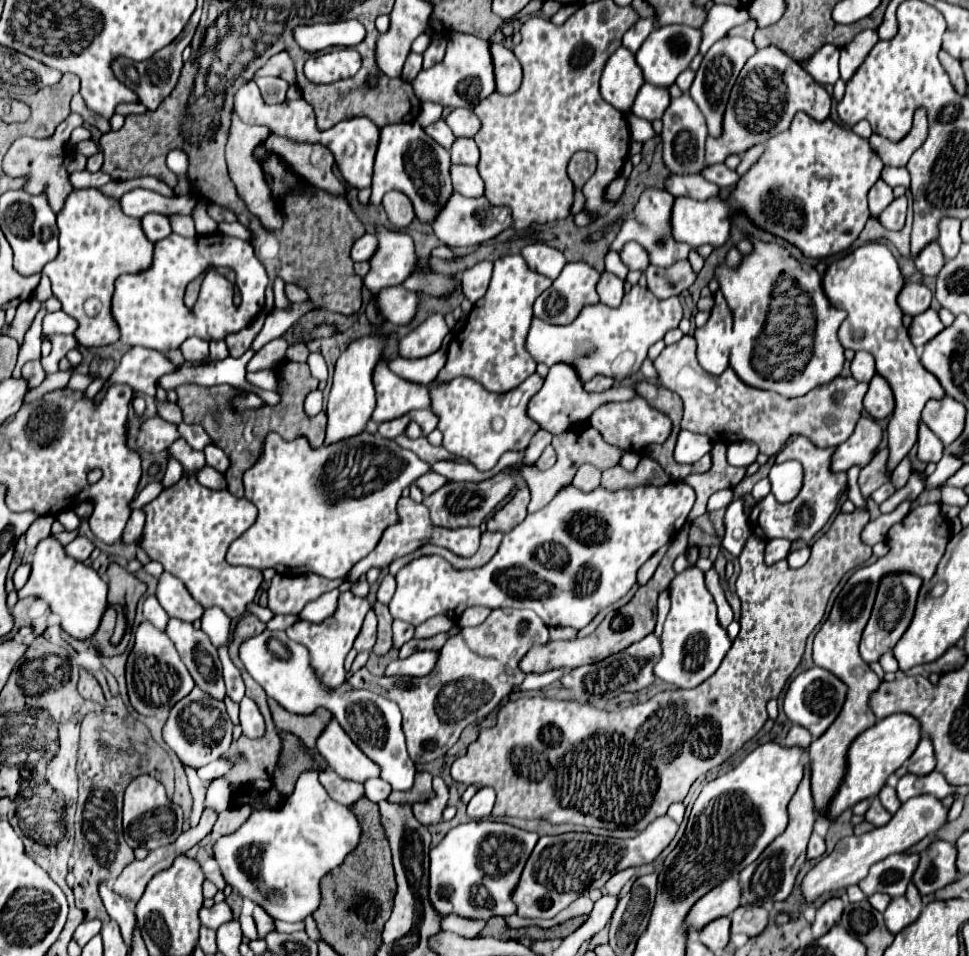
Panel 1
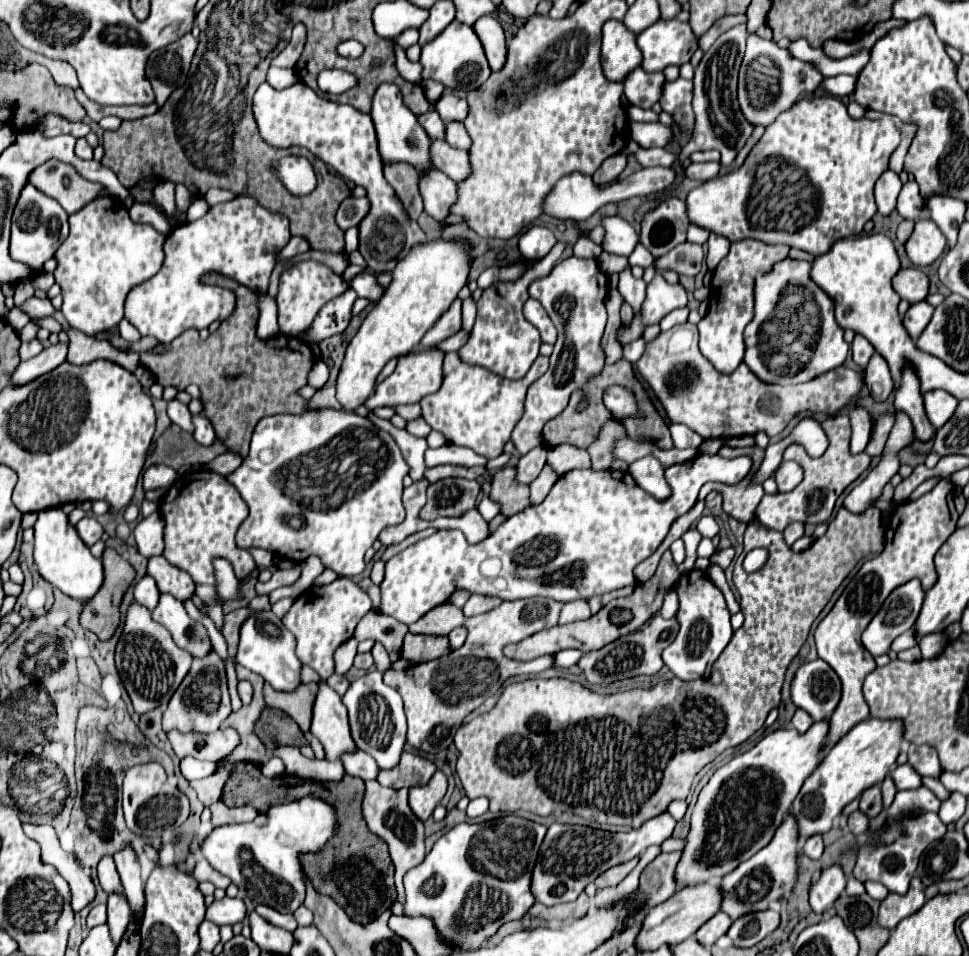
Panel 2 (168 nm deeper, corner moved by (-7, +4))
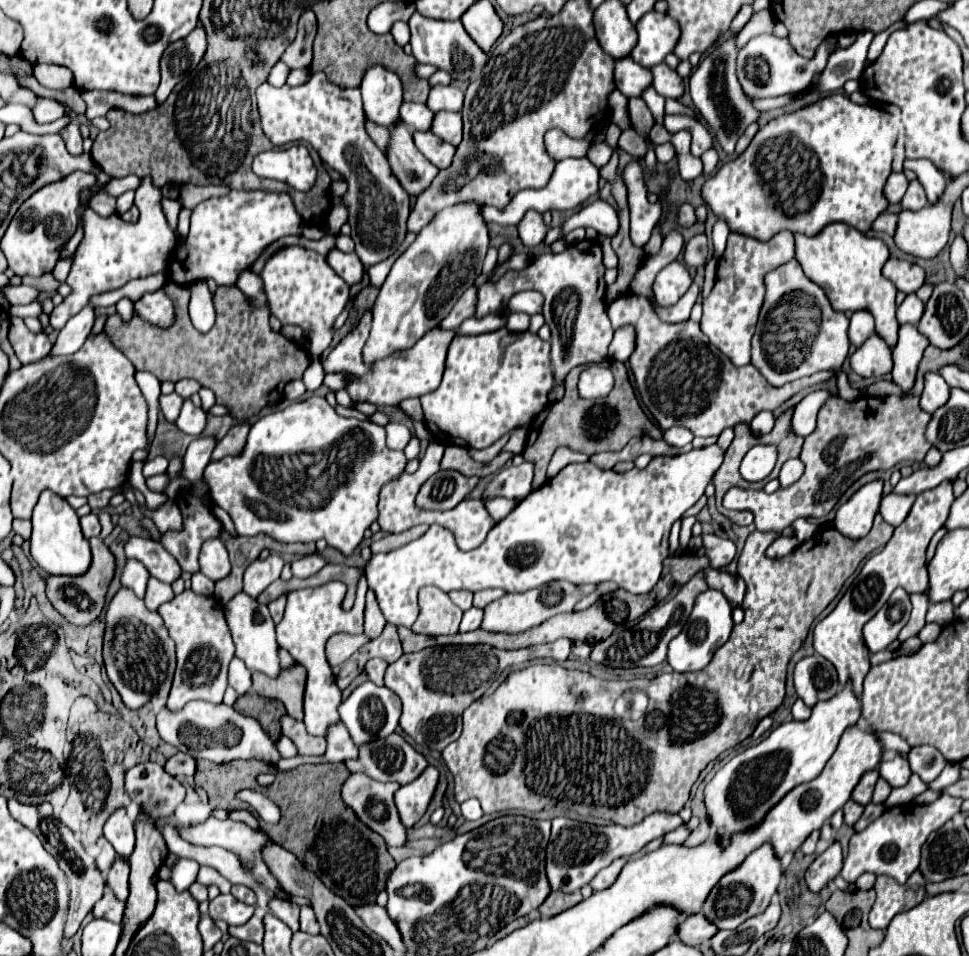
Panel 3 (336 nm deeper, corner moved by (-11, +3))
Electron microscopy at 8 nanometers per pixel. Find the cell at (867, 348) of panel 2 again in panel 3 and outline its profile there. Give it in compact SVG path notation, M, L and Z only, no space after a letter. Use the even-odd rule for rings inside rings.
M854 312L850 318L850 328L848 328L848 338L854 346L860 346L874 330L874 320L870 312Z

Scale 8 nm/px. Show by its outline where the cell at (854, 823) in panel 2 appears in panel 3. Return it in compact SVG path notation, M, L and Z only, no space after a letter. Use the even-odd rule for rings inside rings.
M850 800L848 804L844 804L844 808L842 808L842 810L844 810L844 822L846 822L848 826L852 826L852 824L860 818L860 814L862 814L862 810L864 810L864 808L862 808L862 806L858 806L854 800Z

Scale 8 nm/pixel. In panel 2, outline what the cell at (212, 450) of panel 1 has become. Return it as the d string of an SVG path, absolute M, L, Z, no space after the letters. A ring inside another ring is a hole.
M194 415L192 421L194 421L194 427L196 427L196 431L194 431L194 439L196 439L200 445L204 445L204 447L214 445L214 441L216 441L216 433L214 433L212 423L210 423L206 417L202 417L202 415Z

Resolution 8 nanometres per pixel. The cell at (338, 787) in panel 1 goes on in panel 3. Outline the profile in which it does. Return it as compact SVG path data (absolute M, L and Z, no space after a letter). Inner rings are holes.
M192 700L184 708L172 712L166 706L156 716L156 728L160 732L160 738L192 758L204 758L216 764L224 764L236 758L242 760L264 760L268 764L278 764L278 752L274 748L274 742L266 736L266 732L260 728L258 720L252 716L244 716L232 706L222 704L208 704L206 700Z

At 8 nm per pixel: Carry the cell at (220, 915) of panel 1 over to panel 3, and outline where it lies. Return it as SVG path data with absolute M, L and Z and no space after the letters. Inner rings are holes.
M220 894L218 898L210 900L210 916L214 920L224 920L226 924L244 924L252 918L254 906L238 902L232 894Z

